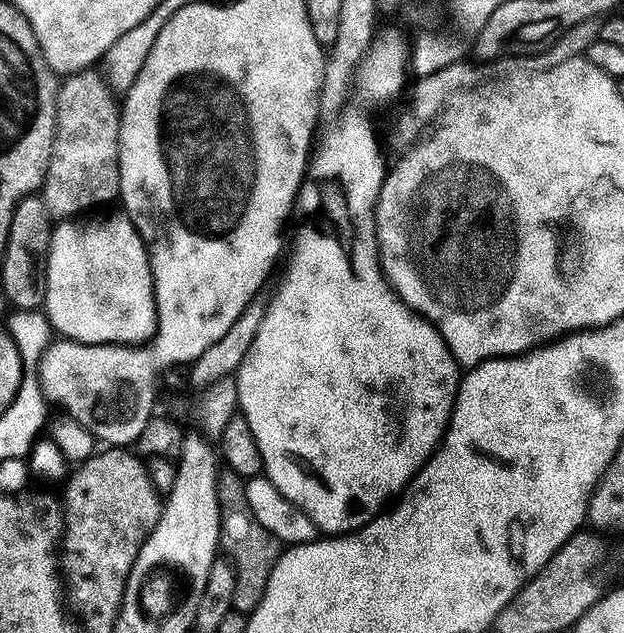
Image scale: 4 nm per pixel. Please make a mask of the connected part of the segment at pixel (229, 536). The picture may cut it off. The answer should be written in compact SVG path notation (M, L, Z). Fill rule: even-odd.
M224 495L220 501L219 544L222 553L229 559L234 572L233 607L242 614L250 615L265 596L269 576L277 564L281 553L281 543L277 536L265 528L246 509L242 497Z

